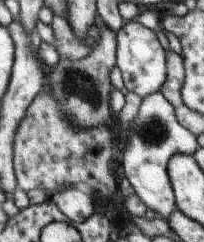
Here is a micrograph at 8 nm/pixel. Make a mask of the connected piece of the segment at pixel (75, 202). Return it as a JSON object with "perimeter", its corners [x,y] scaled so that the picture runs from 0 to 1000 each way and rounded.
{"perimeter":[[[324,777],[240,810],[289,847],[353,926],[397,926],[461,888],[466,843],[451,806],[422,785]]]}

